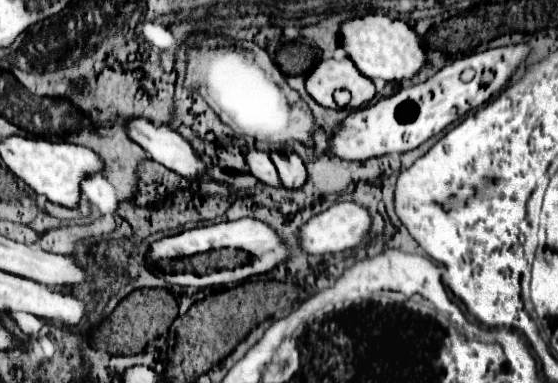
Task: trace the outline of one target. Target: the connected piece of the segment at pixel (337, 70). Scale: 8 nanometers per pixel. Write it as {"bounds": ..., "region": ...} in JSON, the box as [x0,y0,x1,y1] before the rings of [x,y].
{"bounds":[306,57,376,109],"region":[[[348,57],[342,61],[322,59],[306,77],[308,95],[322,107],[338,109],[332,99],[336,89],[348,89],[352,93],[352,109],[366,105],[376,95],[374,83],[364,77]]]}

